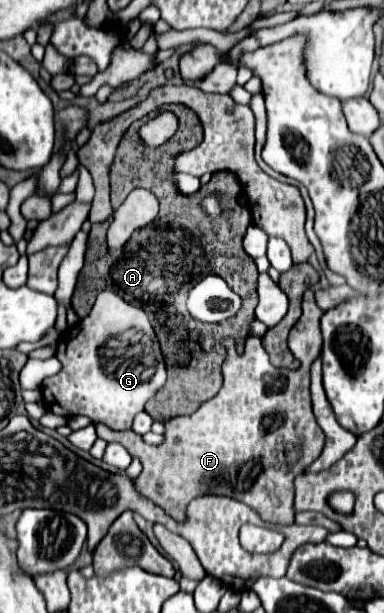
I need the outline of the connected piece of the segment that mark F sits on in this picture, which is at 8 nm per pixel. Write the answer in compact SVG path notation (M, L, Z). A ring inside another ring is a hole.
M305 290L303 294L303 314L289 332L287 346L301 360L301 366L297 370L285 370L271 366L269 355L262 345L261 338L249 336L245 342L243 354L227 354L223 362L223 386L219 394L191 416L177 416L165 422L163 432L163 444L149 446L141 440L139 434L133 430L121 430L115 432L107 428L105 424L95 424L97 436L105 442L119 442L123 444L131 456L137 456L145 464L145 472L139 474L135 480L137 492L157 506L161 506L171 518L185 520L185 506L201 496L201 494L217 494L217 496L229 496L237 498L239 502L245 502L265 522L273 524L293 524L295 512L293 512L293 480L297 474L301 474L323 450L325 434L319 428L313 410L311 410L311 394L309 394L309 368L313 360L321 352L321 328L319 318L323 312L317 308L313 300L313 290ZM307 420L307 442L303 436L303 422Z

